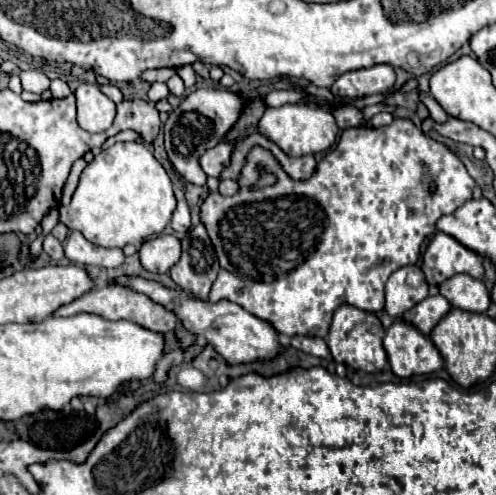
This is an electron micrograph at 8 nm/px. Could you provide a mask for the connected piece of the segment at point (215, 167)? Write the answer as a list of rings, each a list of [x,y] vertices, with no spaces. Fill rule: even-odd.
[[[228,139],[222,141],[220,145],[216,145],[216,149],[210,149],[208,153],[204,153],[204,157],[200,157],[200,165],[204,169],[204,173],[208,177],[220,177],[222,169],[226,169],[230,165],[230,157],[234,147],[240,143],[242,139]]]

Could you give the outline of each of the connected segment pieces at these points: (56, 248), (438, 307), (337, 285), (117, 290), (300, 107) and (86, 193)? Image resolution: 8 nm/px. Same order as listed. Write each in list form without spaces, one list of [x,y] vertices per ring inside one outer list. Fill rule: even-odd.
[[[48,235],[48,237],[44,239],[44,251],[46,251],[54,261],[60,261],[60,259],[64,257],[62,243],[60,243],[56,237],[52,237],[52,235]]]
[[[442,295],[426,297],[412,309],[408,309],[402,319],[410,325],[414,325],[422,335],[430,335],[432,327],[450,311],[450,303]]]
[[[394,119],[392,125],[388,127],[354,127],[354,129],[344,129],[342,131],[342,137],[336,145],[336,149],[332,149],[320,163],[318,163],[318,169],[316,169],[316,175],[312,175],[308,181],[292,181],[278,165],[278,161],[266,151],[266,149],[252,149],[250,155],[248,155],[248,161],[242,169],[242,177],[240,177],[240,191],[232,197],[224,197],[220,193],[210,193],[206,197],[206,201],[202,203],[200,207],[200,221],[204,223],[210,239],[212,239],[212,245],[216,249],[216,255],[220,259],[220,273],[218,273],[218,279],[214,281],[212,285],[212,291],[210,291],[210,301],[216,303],[216,301],[222,301],[222,299],[228,299],[228,301],[234,301],[238,303],[242,309],[246,309],[248,313],[256,315],[258,319],[262,321],[268,321],[272,325],[274,331],[278,333],[284,333],[284,335],[308,335],[308,337],[326,337],[328,333],[328,327],[330,327],[330,321],[332,321],[332,313],[338,305],[342,303],[350,303],[362,311],[370,311],[370,313],[378,313],[384,309],[384,285],[388,281],[388,277],[400,269],[400,267],[406,267],[406,265],[416,265],[418,257],[420,257],[420,245],[422,241],[432,235],[436,231],[436,221],[442,217],[442,215],[450,215],[454,213],[464,201],[468,201],[472,197],[472,189],[476,187],[474,179],[468,175],[466,167],[462,165],[462,161],[446,147],[446,145],[440,145],[432,139],[428,139],[414,123],[410,123],[408,119]],[[260,171],[266,171],[266,173],[272,173],[276,177],[276,183],[274,185],[268,185],[268,187],[262,187],[258,191],[250,191],[248,187],[252,183],[256,183],[260,179]],[[430,183],[436,185],[436,189],[432,191],[430,189]]]
[[[104,285],[104,287],[96,287],[92,289],[92,293],[86,293],[84,297],[68,303],[68,305],[62,305],[60,309],[54,311],[54,317],[72,317],[72,315],[78,315],[78,313],[94,313],[94,315],[100,315],[104,319],[110,319],[110,321],[120,321],[120,319],[126,319],[126,321],[132,321],[144,329],[150,329],[154,333],[172,333],[176,326],[176,315],[166,311],[162,305],[150,301],[146,295],[142,293],[136,293],[128,287],[120,287],[120,285]]]
[[[294,103],[294,105],[282,105],[282,107],[268,107],[258,121],[258,133],[274,141],[286,155],[302,157],[302,155],[330,149],[332,143],[336,141],[338,125],[334,117],[322,107],[308,105],[308,103]]]
[[[114,143],[110,149],[98,153],[92,163],[82,171],[78,189],[68,205],[60,205],[60,223],[70,231],[80,231],[88,241],[100,247],[124,247],[128,243],[140,245],[152,235],[160,235],[170,223],[170,215],[176,207],[176,197],[172,191],[172,181],[166,169],[156,161],[152,151],[142,143]]]

